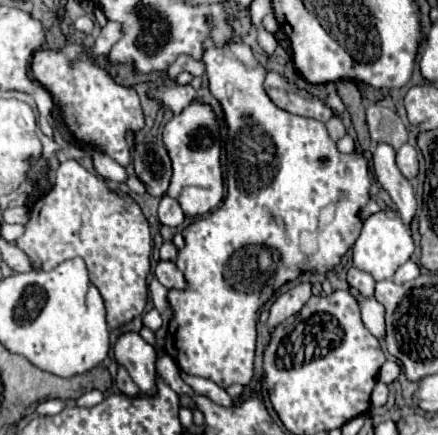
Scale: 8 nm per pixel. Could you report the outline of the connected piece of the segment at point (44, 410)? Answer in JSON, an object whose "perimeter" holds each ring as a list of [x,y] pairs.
{"perimeter":[[[46,400],[46,402],[40,402],[36,412],[40,416],[52,416],[52,414],[58,414],[60,410],[64,408],[64,402],[62,400]]]}

